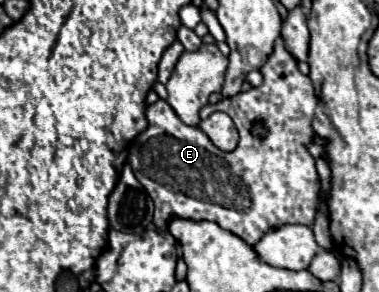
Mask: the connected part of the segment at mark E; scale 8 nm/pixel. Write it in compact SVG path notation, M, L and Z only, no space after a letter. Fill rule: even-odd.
M280 37L276 39L274 51L260 71L264 75L264 83L260 87L254 87L246 93L238 93L234 97L226 97L214 105L206 105L200 111L202 119L206 119L214 111L224 111L232 117L240 139L236 149L230 153L220 151L202 129L182 123L182 119L164 99L158 99L156 103L148 105L146 109L148 127L130 143L128 161L134 169L136 179L142 183L142 187L148 191L148 195L154 201L156 207L154 225L160 231L166 229L166 223L172 215L196 221L208 219L218 223L222 229L228 229L234 235L242 237L248 245L254 245L268 231L288 223L300 223L312 227L320 205L320 181L316 173L316 161L310 155L308 145L314 141L314 131L310 123L314 119L318 97L314 93L310 77L298 71L298 61L286 51L284 41ZM256 119L264 121L268 127L268 135L262 139L250 133L252 123Z

